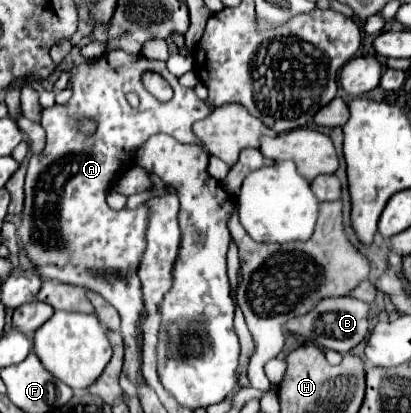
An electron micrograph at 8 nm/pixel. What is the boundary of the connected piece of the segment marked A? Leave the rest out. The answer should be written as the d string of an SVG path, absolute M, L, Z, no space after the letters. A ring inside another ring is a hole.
M108 51L100 57L86 59L84 63L76 65L70 71L70 87L72 87L72 97L70 101L60 107L54 105L52 109L42 111L42 127L46 131L46 147L40 155L30 157L28 161L28 173L26 173L26 201L24 201L24 211L22 211L22 221L18 225L18 237L22 243L22 249L28 253L32 263L36 265L36 271L42 279L56 279L60 283L70 283L78 285L84 289L92 289L100 293L110 305L116 307L116 311L122 317L122 337L126 345L126 359L124 359L124 369L128 377L134 383L144 381L140 373L140 359L136 355L136 323L140 319L140 313L144 309L144 299L142 299L142 287L140 279L136 275L142 253L144 253L144 231L146 231L146 221L148 221L148 209L142 205L138 209L122 209L114 211L106 203L106 193L114 185L114 181L134 165L134 151L150 137L156 133L168 133L180 143L192 143L200 145L200 141L192 133L192 123L198 119L204 119L210 113L210 105L194 95L192 89L182 87L178 79L166 69L164 61L158 59L148 59L144 55L128 55L126 51ZM144 71L156 71L168 79L170 87L174 89L174 97L166 103L160 103L156 97L152 97L144 87L142 87L142 73ZM134 91L140 97L140 105L132 107L126 99L126 93ZM80 117L92 117L96 119L98 127L96 133L86 137L76 131L74 121Z

